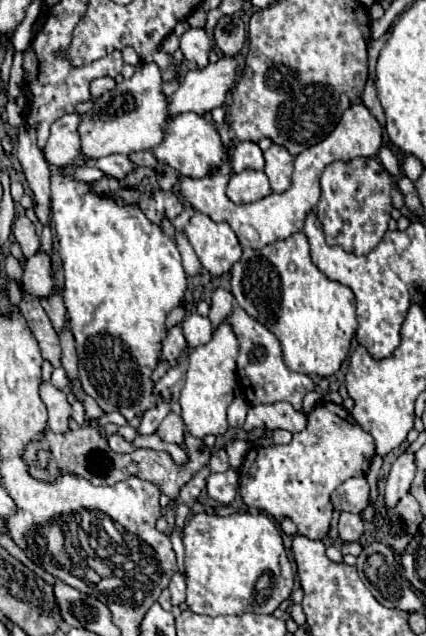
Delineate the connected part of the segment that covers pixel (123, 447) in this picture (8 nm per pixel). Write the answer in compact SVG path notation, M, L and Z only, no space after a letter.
M113 434L113 436L109 438L109 448L111 448L115 454L127 454L127 452L133 452L131 442L127 442L127 440L119 438L117 434Z

